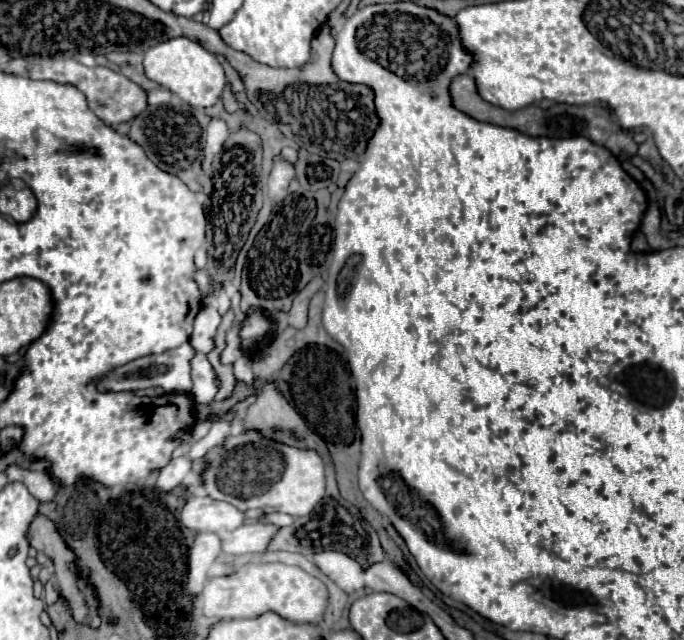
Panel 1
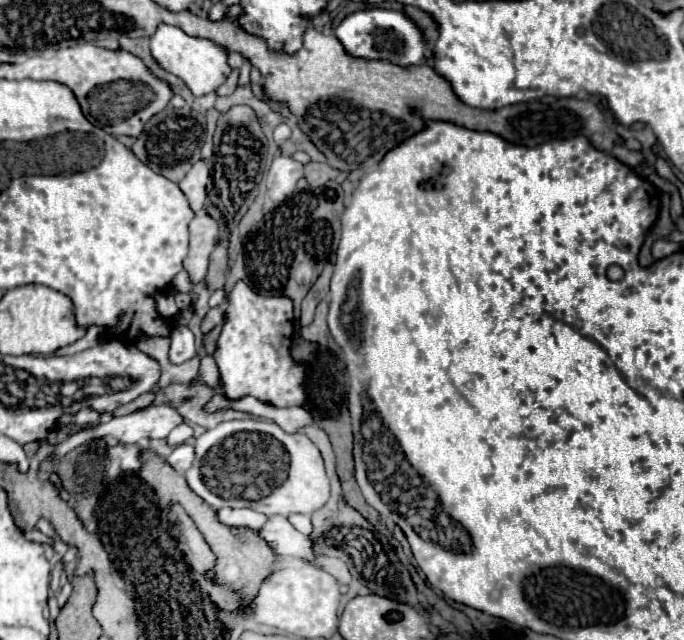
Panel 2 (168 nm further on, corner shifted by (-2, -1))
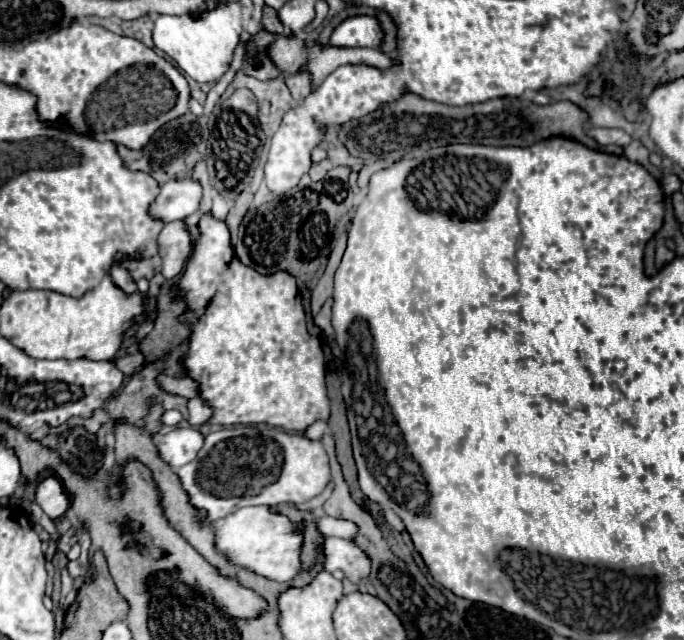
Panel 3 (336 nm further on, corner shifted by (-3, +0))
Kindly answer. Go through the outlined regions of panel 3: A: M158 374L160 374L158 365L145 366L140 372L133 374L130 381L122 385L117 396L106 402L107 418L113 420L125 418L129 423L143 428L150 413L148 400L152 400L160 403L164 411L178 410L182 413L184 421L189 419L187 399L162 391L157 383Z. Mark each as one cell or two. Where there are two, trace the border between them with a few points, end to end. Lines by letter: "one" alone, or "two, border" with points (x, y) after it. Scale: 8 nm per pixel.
A: one

